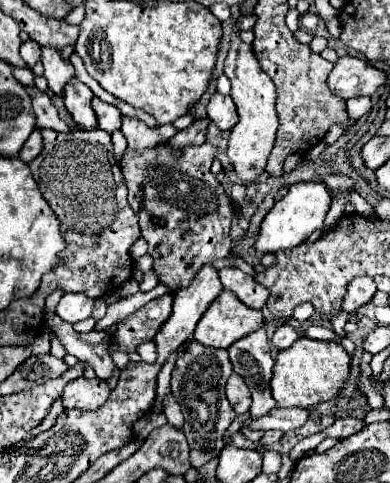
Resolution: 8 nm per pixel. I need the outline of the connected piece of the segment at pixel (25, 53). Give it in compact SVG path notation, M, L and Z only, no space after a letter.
M26 40L26 42L22 44L22 48L20 48L20 54L22 54L24 62L32 68L36 62L40 62L40 46L38 46L38 42Z

